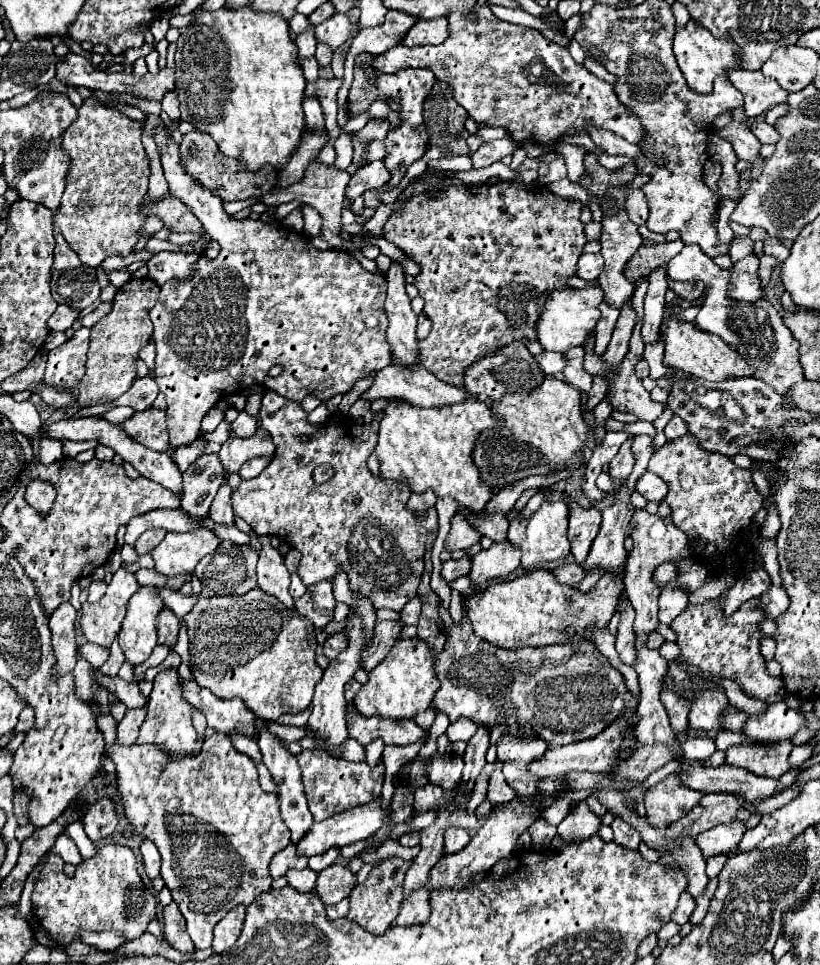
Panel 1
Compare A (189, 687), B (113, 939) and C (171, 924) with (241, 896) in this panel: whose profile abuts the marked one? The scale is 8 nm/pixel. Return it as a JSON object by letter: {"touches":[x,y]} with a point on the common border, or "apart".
{"A":{"touches":[222,733]},"B":"apart","C":{"touches":[185,924]}}

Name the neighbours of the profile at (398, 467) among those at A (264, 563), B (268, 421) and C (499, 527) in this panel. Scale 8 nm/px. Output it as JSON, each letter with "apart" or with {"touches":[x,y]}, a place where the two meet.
{"A":"apart","B":{"touches":[397,480]},"C":{"touches":[477,510]}}

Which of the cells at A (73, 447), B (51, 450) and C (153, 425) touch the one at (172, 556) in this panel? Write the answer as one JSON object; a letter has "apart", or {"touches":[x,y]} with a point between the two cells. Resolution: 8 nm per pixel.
{"A":"apart","B":"apart","C":"apart"}

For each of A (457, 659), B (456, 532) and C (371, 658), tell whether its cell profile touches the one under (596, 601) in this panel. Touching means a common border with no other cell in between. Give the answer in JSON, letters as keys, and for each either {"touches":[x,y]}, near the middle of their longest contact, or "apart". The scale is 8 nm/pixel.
{"A":{"touches":[517,648]},"B":"apart","C":"apart"}

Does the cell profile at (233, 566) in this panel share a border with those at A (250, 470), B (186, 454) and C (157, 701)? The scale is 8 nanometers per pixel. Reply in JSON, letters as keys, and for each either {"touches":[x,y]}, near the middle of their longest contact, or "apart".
{"A":"apart","B":"apart","C":"apart"}

